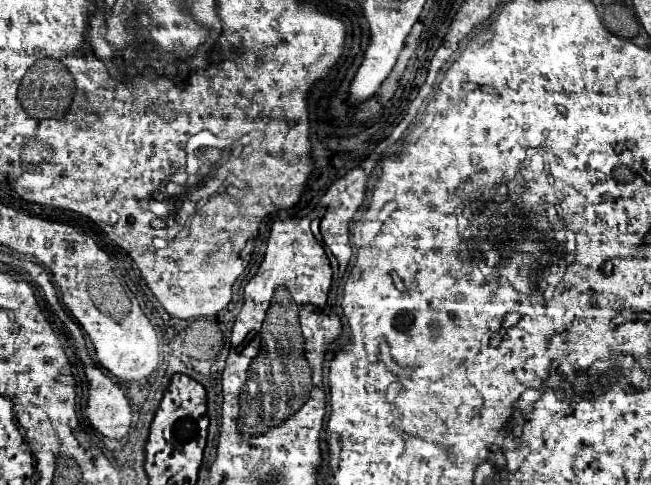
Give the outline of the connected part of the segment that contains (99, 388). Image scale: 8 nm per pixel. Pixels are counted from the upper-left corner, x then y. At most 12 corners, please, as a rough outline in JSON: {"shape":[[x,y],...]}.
{"shape":[[85,365],[89,423],[121,439],[131,425],[123,389]]}

